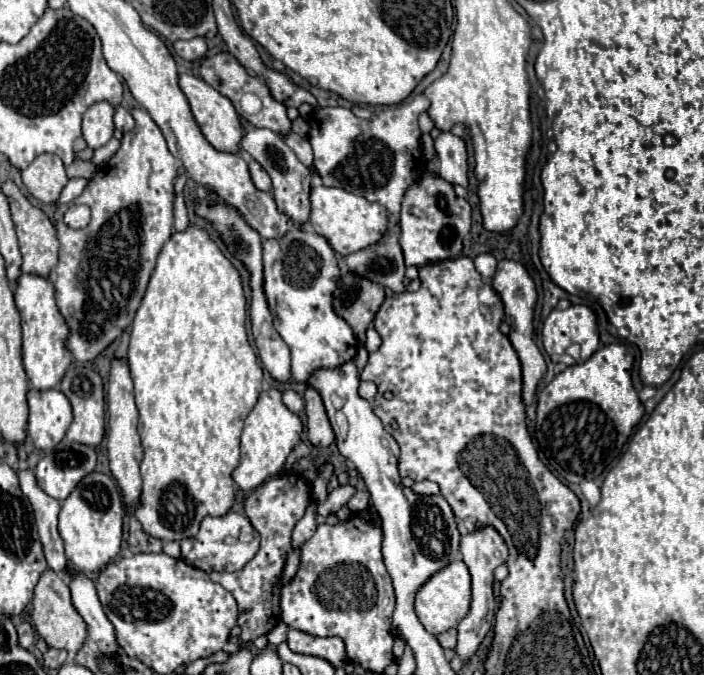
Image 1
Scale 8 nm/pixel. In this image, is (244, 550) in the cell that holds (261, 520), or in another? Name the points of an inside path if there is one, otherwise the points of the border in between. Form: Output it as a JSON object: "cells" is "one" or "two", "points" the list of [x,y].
{"cells":"two","points":[[209,573],[237,572],[244,568],[254,558],[256,552],[258,552],[260,547],[259,534],[254,530],[248,517],[243,512]]}

